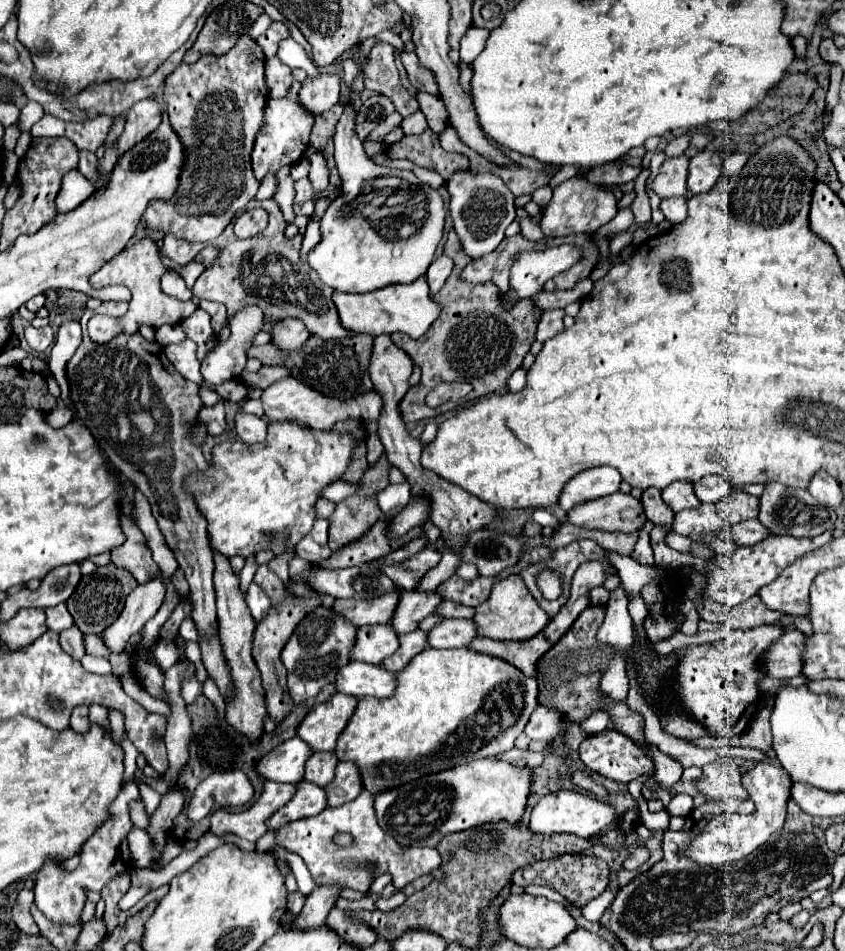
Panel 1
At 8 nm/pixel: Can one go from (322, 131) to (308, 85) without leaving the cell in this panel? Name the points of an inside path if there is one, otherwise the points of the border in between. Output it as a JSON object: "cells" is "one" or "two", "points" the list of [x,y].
{"cells":"two","points":[[316,117],[320,116],[321,114],[324,114],[325,112],[328,112],[333,106],[335,106],[335,104],[341,102]]}

